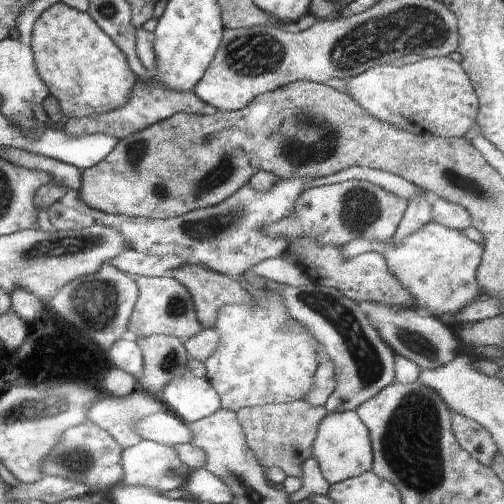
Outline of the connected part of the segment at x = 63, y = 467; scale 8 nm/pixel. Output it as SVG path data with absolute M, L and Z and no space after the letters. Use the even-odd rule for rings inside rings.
M90 422L76 428L68 428L62 438L54 444L52 452L48 452L48 456L42 462L42 470L46 477L48 476L64 476L72 480L80 480L82 484L86 484L92 492L100 492L106 495L106 492L122 482L124 470L120 462L120 456L124 448L100 426L91 424Z

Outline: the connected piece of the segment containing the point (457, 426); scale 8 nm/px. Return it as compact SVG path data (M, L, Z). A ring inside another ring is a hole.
M451 412L452 432L460 446L480 464L490 467L496 458L497 446L490 433L478 422Z

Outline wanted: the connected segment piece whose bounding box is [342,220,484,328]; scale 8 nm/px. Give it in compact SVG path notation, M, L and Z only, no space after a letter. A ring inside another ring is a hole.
M430 220L400 242L396 242L395 237L390 240L368 240L358 236L342 245L342 252L348 258L366 251L376 251L384 256L391 275L396 276L396 280L404 286L404 290L412 294L415 309L424 306L432 314L436 312L434 317L452 328L454 328L450 325L454 320L452 312L454 310L458 312L466 304L480 299L476 271L484 252L483 245L468 239L462 231L450 229Z

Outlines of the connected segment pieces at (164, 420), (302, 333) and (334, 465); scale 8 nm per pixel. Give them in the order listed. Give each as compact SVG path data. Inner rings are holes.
M158 412L155 420L152 414L140 418L138 434L142 436L142 439L156 441L166 446L178 446L178 444L186 444L192 440L188 425L172 413L160 414Z
M248 268L243 274L240 274L238 280L241 287L248 292L248 304L226 304L218 310L216 324L214 324L220 337L218 348L204 362L205 378L218 393L221 408L234 412L242 410L244 407L253 407L254 404L262 406L270 404L270 402L302 400L310 392L312 378L324 357L322 345L316 342L314 336L306 330L306 326L302 326L300 322L296 322L290 316L290 310L286 312L282 300L270 292L270 288L276 288L282 284L268 280L264 276L252 274L250 270L252 268Z
M356 411L326 413L318 425L316 438L312 442L312 454L316 456L321 473L330 485L373 470L370 433Z

